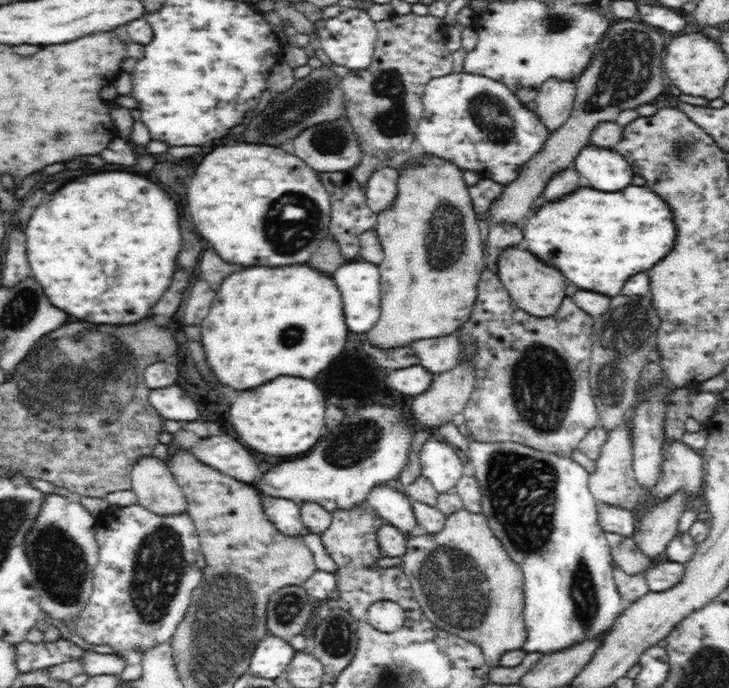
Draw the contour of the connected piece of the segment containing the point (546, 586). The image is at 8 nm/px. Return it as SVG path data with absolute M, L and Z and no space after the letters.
M470 440L464 457L474 464L474 476L479 482L482 493L481 513L487 518L488 526L491 528L494 536L502 542L504 550L508 552L508 556L521 568L524 576L524 624L528 631L528 638L524 642L523 650L528 654L534 652L548 655L557 651L564 651L569 647L574 647L588 640L594 641L597 637L610 633L613 624L623 614L627 605L619 596L619 591L615 584L613 576L614 566L612 566L613 556L611 555L609 542L605 537L606 532L597 521L598 501L588 488L590 473L568 456L534 450L529 445L518 442L476 442Z

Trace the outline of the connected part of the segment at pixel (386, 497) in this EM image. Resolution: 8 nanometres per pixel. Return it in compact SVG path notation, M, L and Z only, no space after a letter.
M378 484L371 490L366 501L375 509L376 514L398 527L402 533L420 533L411 500L404 492L396 491L386 484Z

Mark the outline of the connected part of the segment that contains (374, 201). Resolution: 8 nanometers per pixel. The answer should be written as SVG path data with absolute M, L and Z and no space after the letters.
M392 167L374 170L365 186L365 195L370 210L376 213L392 206L398 194L399 171Z

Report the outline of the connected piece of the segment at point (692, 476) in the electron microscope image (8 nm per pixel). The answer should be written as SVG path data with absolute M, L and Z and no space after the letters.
M666 441L662 449L661 477L650 491L652 496L664 499L676 491L684 491L686 495L702 495L703 474L702 455L682 441Z

